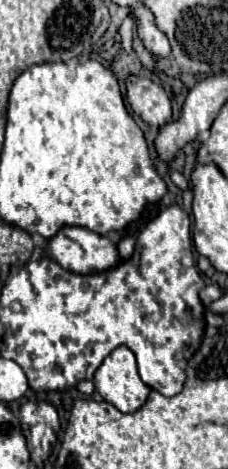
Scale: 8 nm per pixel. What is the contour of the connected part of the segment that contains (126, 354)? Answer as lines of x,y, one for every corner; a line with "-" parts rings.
126,346
106,356
94,374
96,392
120,412
136,412
148,398
150,388
140,380
134,352

